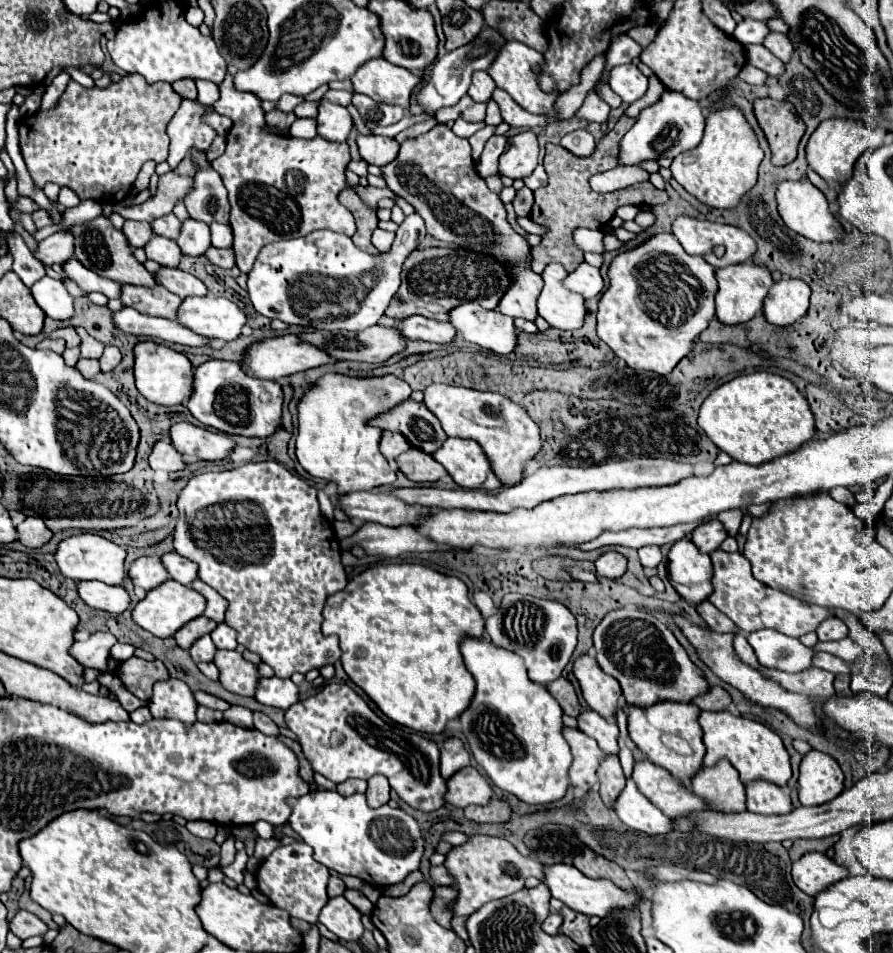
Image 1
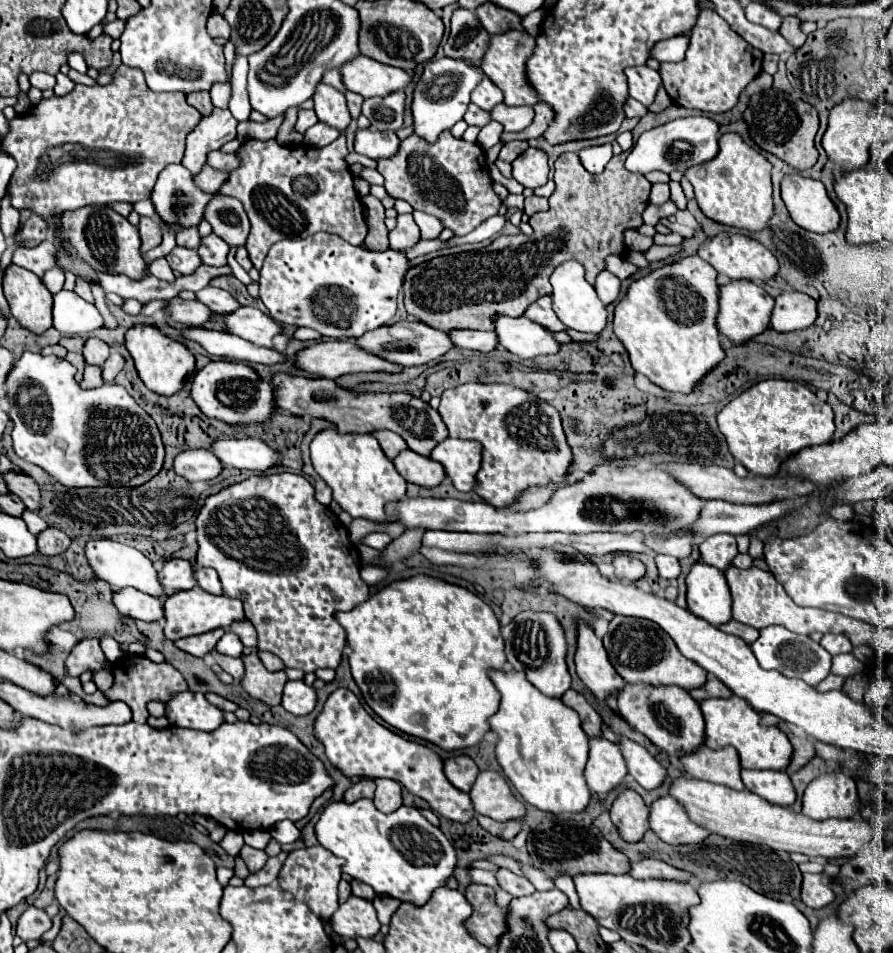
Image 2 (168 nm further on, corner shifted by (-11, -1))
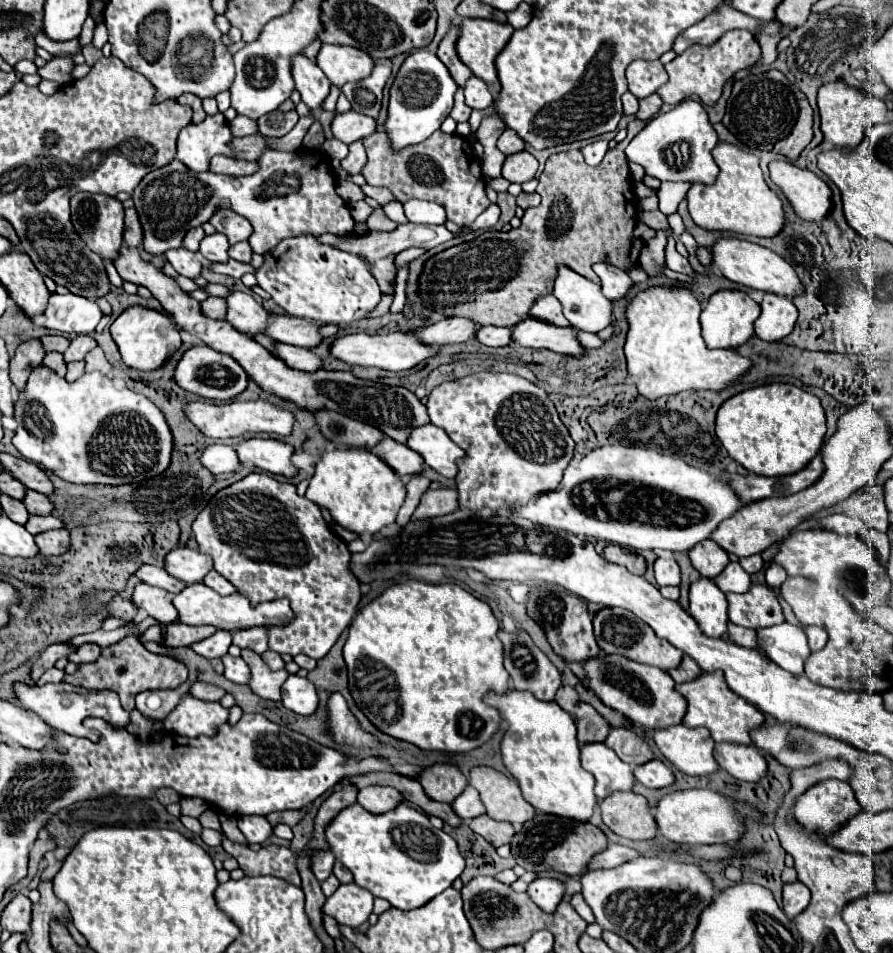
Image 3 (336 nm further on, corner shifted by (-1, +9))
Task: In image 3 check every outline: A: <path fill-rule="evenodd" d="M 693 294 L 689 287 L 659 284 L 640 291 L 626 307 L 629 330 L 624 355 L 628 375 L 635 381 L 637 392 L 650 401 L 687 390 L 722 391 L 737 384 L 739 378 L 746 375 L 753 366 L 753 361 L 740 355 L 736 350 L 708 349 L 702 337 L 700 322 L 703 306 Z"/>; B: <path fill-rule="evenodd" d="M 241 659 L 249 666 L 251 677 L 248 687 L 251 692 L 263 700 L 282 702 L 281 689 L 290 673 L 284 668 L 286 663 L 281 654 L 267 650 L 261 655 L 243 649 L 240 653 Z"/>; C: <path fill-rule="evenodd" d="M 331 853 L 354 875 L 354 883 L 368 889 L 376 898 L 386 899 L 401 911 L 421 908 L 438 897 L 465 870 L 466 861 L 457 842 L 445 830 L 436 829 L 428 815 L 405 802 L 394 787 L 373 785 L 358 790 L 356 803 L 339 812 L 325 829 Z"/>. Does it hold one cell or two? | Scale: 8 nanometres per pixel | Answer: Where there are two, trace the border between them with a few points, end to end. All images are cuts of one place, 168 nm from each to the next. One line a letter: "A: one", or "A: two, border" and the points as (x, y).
A: one
B: two, border (260, 655), (262, 660), (272, 669), (283, 668)
C: two, border (356, 802), (369, 812), (375, 814), (380, 814), (404, 802)

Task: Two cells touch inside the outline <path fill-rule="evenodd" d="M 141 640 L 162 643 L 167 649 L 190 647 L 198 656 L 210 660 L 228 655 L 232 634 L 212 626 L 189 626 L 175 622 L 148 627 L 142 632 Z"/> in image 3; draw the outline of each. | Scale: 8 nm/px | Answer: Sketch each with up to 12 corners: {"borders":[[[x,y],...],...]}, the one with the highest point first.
{"borders":[[[178,622],[152,625],[142,642],[167,649],[190,647],[218,629]],[[218,630],[190,648],[210,660],[228,655],[232,634]]]}

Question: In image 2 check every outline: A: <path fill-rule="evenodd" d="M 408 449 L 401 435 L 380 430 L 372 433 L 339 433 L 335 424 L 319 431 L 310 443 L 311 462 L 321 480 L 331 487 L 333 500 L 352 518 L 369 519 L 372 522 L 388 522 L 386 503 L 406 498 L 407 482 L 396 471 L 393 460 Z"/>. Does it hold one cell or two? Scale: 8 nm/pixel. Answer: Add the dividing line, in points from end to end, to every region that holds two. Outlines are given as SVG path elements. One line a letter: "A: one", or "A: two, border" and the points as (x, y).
A: two, border (372, 433), (382, 452), (392, 460)

